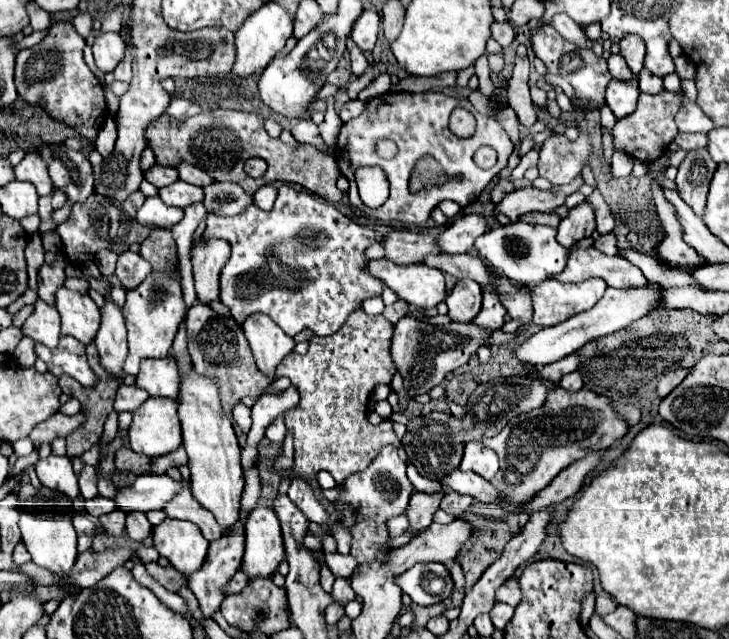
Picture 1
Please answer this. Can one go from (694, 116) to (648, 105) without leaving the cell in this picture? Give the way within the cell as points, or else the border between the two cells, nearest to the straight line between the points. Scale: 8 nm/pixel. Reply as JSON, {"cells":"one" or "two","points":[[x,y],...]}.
{"cells":"two","points":[[679,133],[677,123],[675,122],[675,116],[677,115],[677,112],[679,112],[682,104],[681,94]]}

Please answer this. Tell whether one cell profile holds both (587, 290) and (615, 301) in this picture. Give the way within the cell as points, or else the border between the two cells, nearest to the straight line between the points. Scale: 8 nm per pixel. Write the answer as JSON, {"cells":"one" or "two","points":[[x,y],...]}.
{"cells":"two","points":[[543,327],[556,326],[568,320],[571,316],[591,310],[602,299],[608,287]]}

